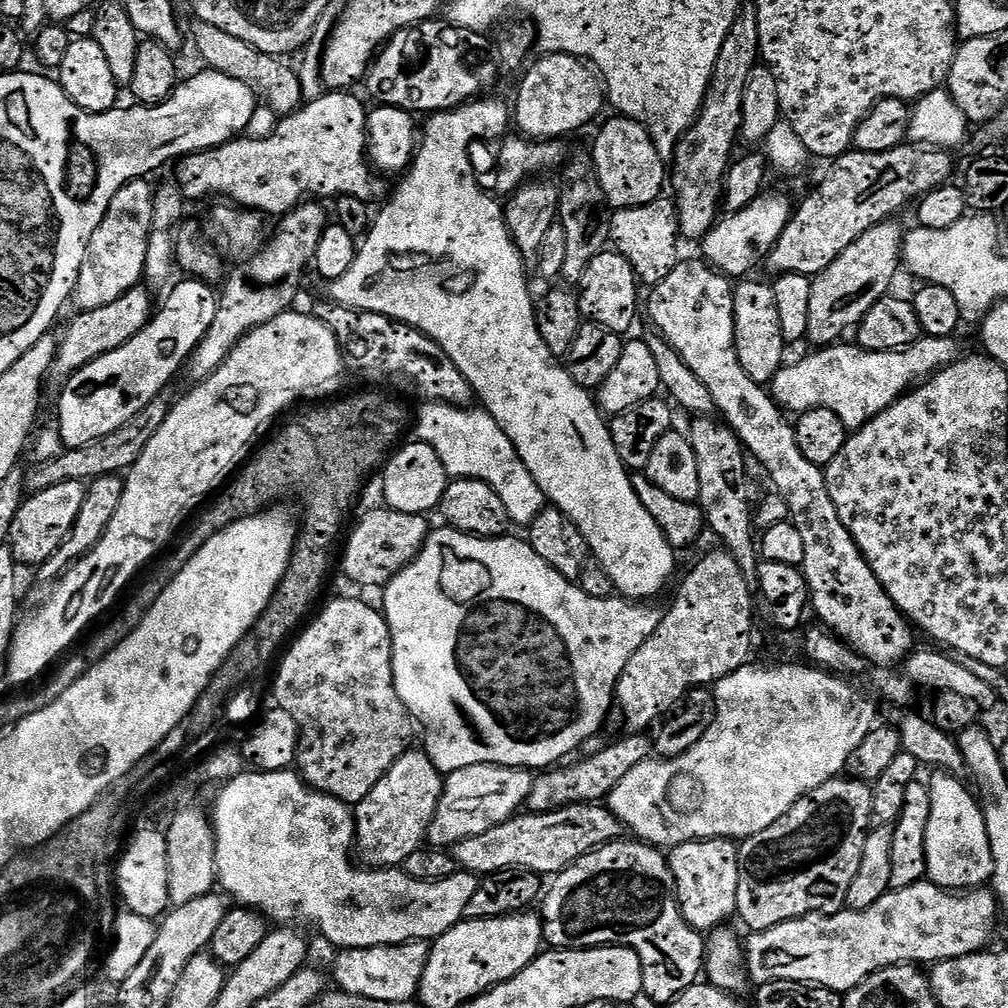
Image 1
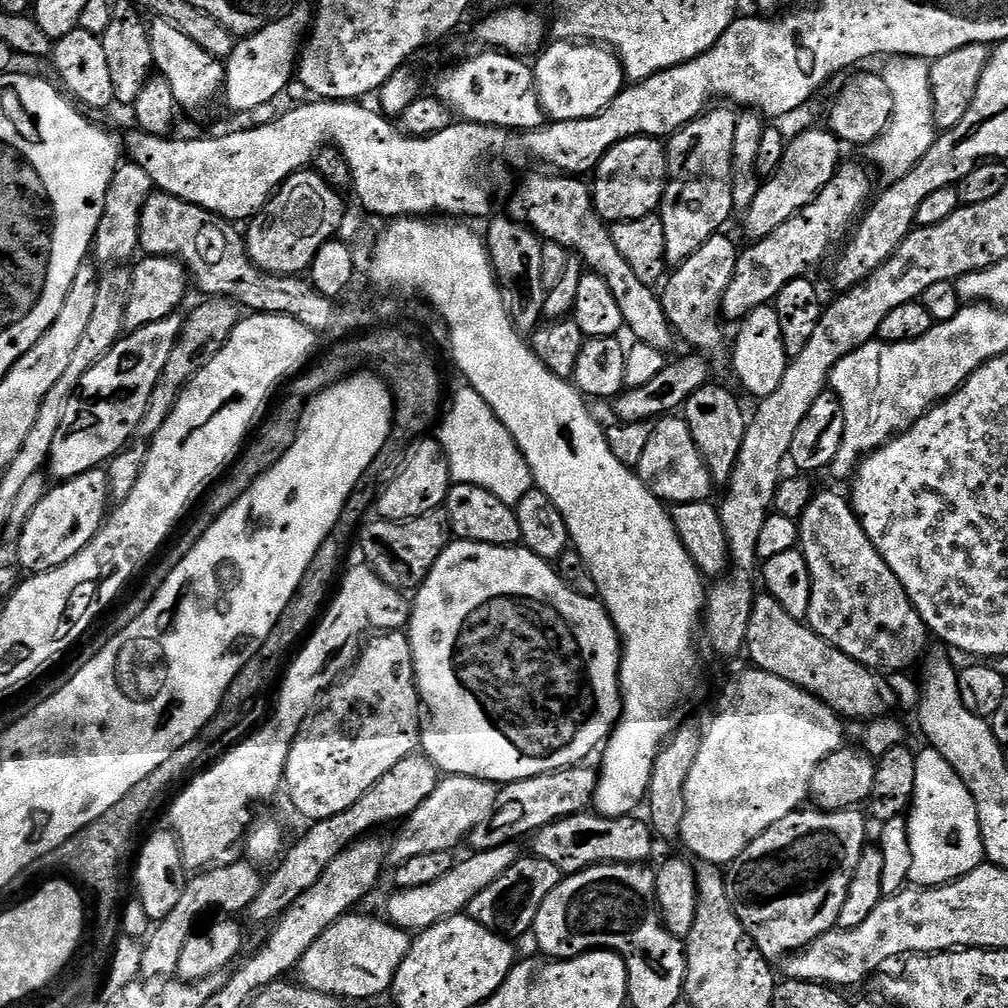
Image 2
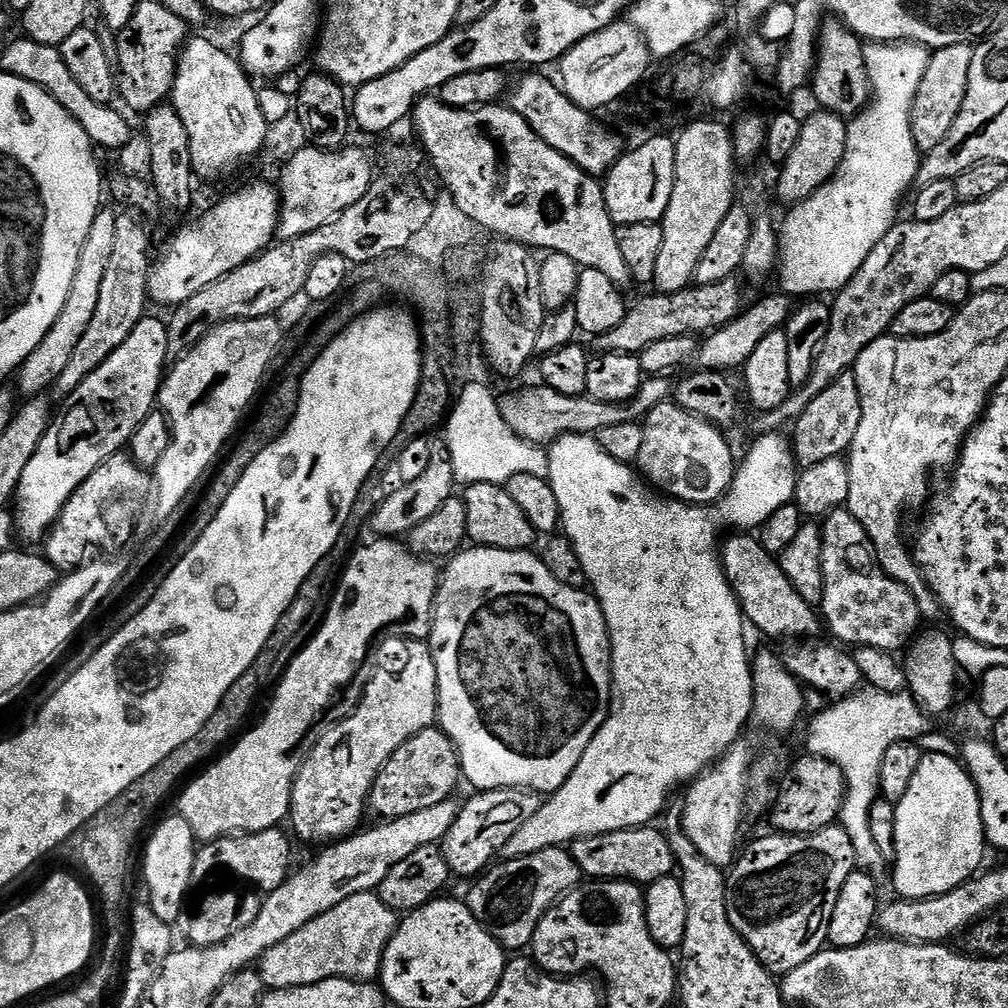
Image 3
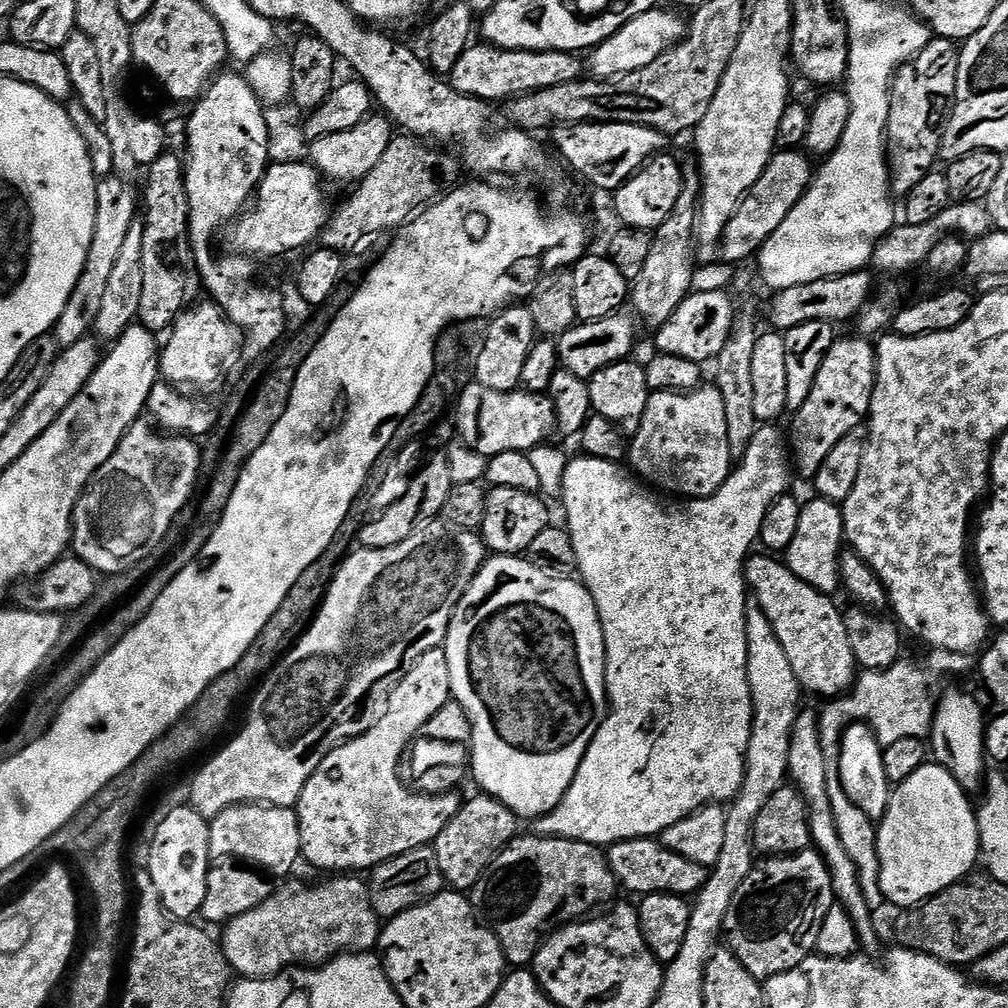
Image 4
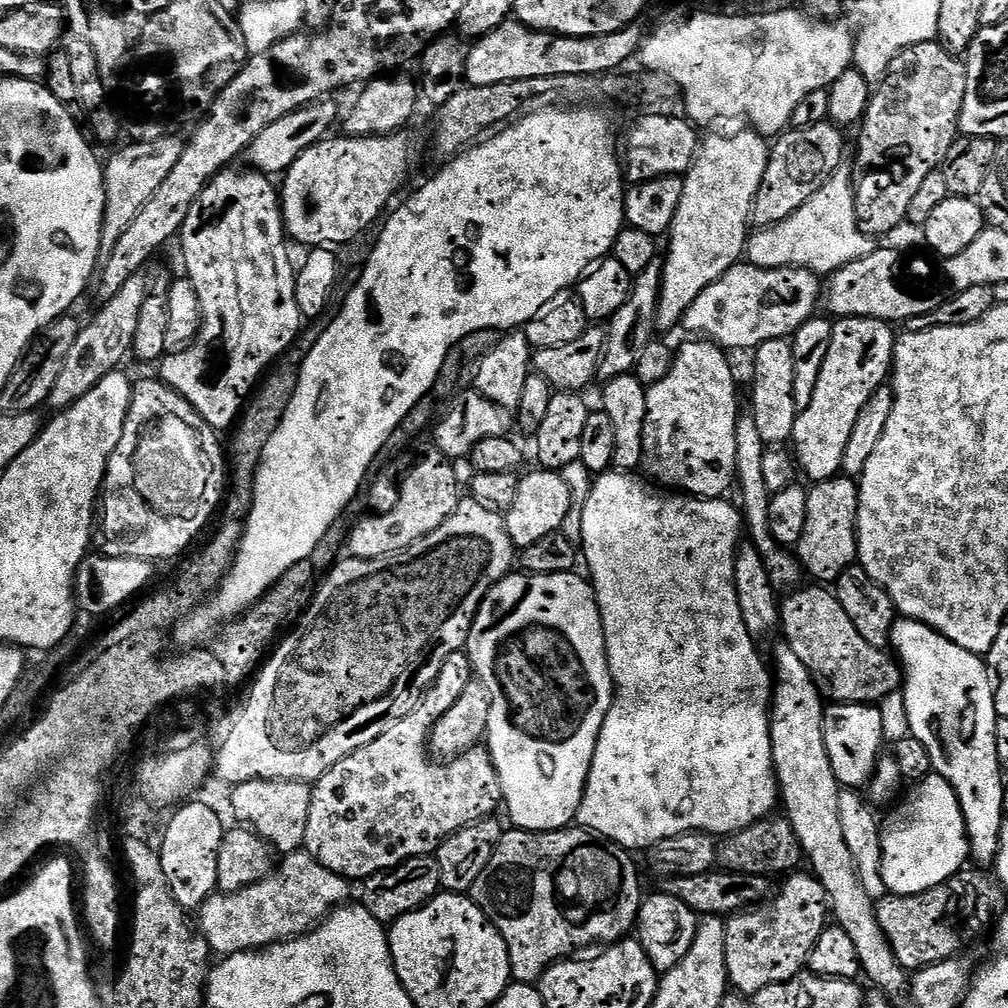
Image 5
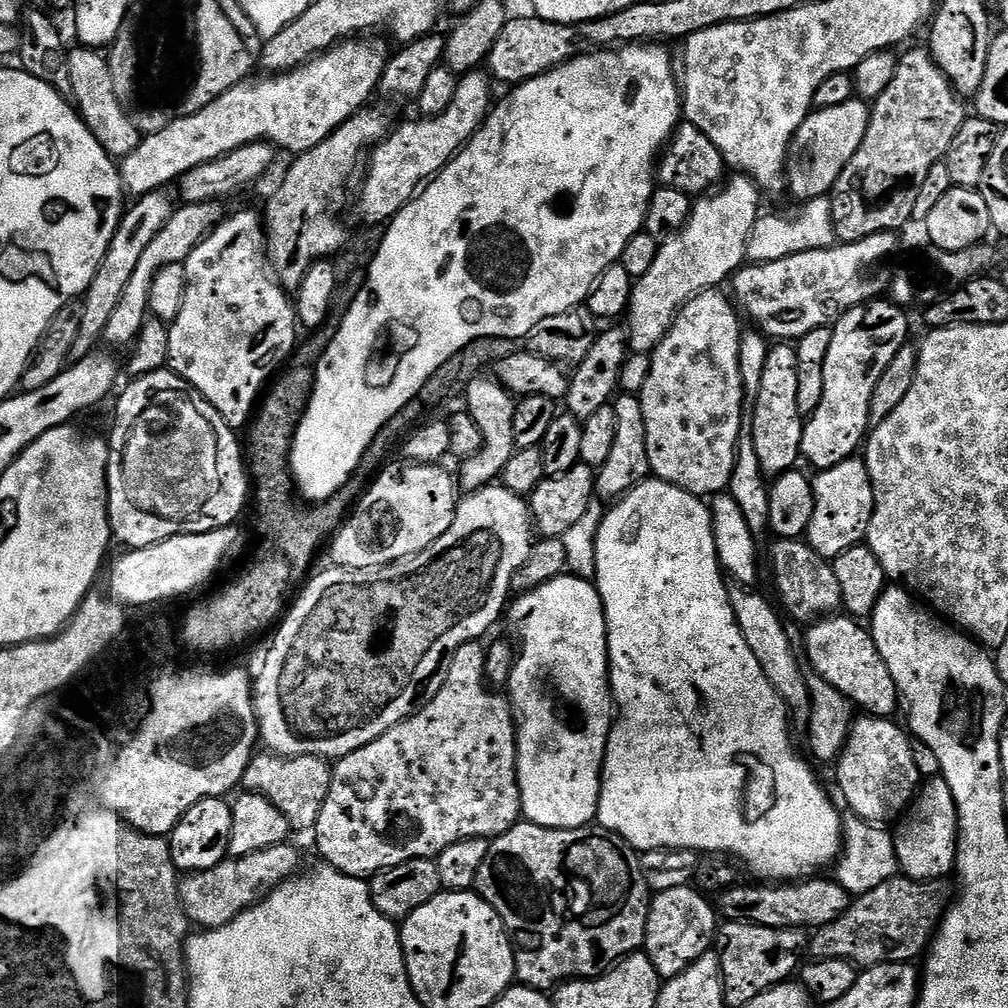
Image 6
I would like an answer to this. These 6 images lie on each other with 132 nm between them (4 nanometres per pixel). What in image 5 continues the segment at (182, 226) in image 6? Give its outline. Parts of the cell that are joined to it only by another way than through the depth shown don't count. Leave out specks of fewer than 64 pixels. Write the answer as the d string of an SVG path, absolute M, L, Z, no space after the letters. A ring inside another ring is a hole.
M143 275L130 278L114 298L103 303L100 313L89 324L81 327L78 339L70 350L62 366L62 374L58 374L58 382L54 382L54 390L48 396L47 407L52 410L69 408L88 393L106 374L117 371L124 359L129 359L134 333L138 327L138 314L142 314L142 302L146 295L146 280Z

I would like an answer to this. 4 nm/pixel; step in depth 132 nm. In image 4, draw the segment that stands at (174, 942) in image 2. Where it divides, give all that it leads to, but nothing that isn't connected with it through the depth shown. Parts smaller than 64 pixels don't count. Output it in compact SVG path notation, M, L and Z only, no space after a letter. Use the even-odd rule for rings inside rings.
M232 804L211 817L208 829L213 861L243 862L265 873L273 872L268 873L273 877L288 876L295 870L296 863L301 863L300 823L295 808L279 808L273 804Z

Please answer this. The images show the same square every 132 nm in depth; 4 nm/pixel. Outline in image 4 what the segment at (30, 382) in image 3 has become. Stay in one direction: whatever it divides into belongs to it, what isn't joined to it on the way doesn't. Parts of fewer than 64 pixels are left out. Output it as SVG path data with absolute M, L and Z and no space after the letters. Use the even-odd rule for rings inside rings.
M116 174L105 176L97 183L94 238L86 254L86 266L66 302L66 310L62 310L54 329L56 341L61 349L74 346L74 342L85 339L96 327L96 319L102 310L108 280L114 271L114 266L118 263L118 254L121 253L131 224L138 219L138 194L132 189L134 188L131 183Z

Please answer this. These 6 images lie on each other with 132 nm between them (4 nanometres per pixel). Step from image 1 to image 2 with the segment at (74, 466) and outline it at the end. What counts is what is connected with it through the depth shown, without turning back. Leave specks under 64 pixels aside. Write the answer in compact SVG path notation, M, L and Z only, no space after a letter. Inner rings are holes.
M204 298L201 300L201 304L188 317L186 315L183 317L180 336L174 342L174 350L170 350L170 358L166 358L166 366L162 366L162 374L150 394L146 414L136 428L136 436L141 441L151 441L152 437L158 434L158 430L162 430L162 422L166 422L166 418L170 418L170 414L174 410L178 398L184 392L184 388L188 385L188 381L193 380L200 373L202 366L206 366L212 361L214 354L218 354L221 343L227 340L228 335L234 331L242 319L241 305L235 300L227 298Z

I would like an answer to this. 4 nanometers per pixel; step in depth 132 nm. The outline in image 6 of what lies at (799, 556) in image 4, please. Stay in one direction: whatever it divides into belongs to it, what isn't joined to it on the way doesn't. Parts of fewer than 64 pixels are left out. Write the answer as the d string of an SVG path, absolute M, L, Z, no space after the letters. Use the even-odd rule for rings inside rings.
M860 458L843 460L838 466L817 471L815 475L812 480L814 518L810 518L806 542L831 562L854 545L865 543L870 518L874 514L874 486L870 482L868 465Z

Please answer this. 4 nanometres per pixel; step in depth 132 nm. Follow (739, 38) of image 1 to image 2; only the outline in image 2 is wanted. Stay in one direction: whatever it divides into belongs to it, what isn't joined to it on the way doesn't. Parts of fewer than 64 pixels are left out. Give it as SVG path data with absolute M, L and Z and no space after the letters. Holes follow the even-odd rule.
M712 106L696 120L680 129L667 141L668 184L660 199L658 215L666 226L666 258L669 267L676 267L694 250L702 247L706 238L717 235L731 216L732 155L734 126L737 113L728 106Z

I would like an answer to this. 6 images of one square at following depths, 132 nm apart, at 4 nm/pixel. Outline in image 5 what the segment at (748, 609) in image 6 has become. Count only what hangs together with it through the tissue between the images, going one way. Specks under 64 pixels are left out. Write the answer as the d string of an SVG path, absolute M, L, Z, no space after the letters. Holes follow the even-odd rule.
M786 642L772 652L771 663L774 665L774 683L770 697L770 746L772 747L772 765L776 771L776 783L778 785L778 796L782 801L783 815L787 816L794 834L800 843L800 850L806 864L809 864L811 875L826 890L831 915L835 923L850 939L858 950L858 962L860 971L873 984L873 989L879 990L889 998L897 998L910 988L909 973L900 965L882 926L876 917L876 904L866 894L862 882L859 880L854 858L846 844L846 837L842 834L841 815L839 813L839 796L842 793L838 778L834 778L834 766L830 766L830 754L826 754L826 738L822 734L824 725L824 710L826 701L820 695L820 688L814 682L806 662L794 654L794 650Z

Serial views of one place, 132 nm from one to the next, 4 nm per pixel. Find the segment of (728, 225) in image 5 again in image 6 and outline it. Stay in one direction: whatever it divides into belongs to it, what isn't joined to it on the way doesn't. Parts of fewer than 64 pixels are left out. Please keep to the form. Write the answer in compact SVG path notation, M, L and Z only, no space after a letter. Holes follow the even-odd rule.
M747 174L733 177L719 190L705 194L693 203L684 229L661 243L654 266L646 270L641 280L633 283L632 301L626 313L626 331L632 352L651 353L670 330L676 315L692 298L707 288L719 289L720 283L735 276L745 263L748 240L761 211L762 193Z

